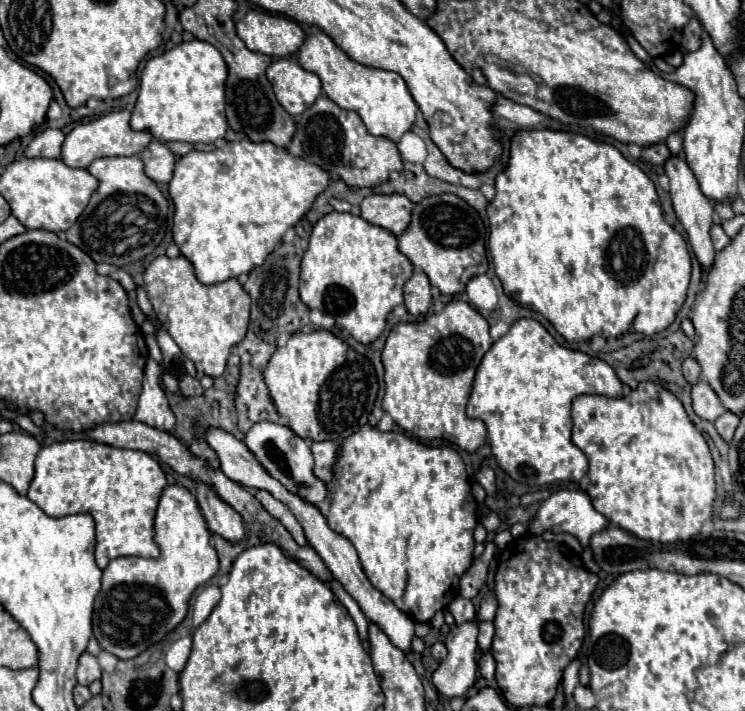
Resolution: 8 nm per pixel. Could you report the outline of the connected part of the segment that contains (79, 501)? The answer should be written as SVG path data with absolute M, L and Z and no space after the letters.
M68 440L44 446L36 456L36 474L28 498L52 518L90 514L96 524L96 564L104 570L118 556L158 558L154 516L166 476L146 452L112 448L92 440Z

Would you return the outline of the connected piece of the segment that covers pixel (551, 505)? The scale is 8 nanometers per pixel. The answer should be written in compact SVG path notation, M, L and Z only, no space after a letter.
M560 490L560 492L554 492L548 500L544 500L536 512L536 516L528 522L528 534L532 536L542 536L544 532L566 532L566 534L572 534L578 538L578 542L582 546L588 546L588 540L592 534L608 528L610 522L600 516L600 512L596 512L592 508L592 500L586 492L582 490Z

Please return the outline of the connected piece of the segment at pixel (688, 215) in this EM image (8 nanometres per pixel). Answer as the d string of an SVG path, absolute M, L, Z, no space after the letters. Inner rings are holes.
M670 156L668 162L664 164L666 168L666 174L670 178L670 196L672 196L672 204L674 204L674 212L678 216L678 220L682 222L684 230L688 232L688 240L690 240L690 246L700 262L700 266L704 268L704 272L708 272L714 264L714 256L716 256L716 250L712 246L712 240L710 240L710 226L714 224L712 220L712 214L714 214L714 208L712 208L712 202L702 194L692 170L688 168L688 164L680 158L680 156Z

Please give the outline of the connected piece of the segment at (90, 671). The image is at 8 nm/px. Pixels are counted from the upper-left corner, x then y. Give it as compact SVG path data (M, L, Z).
M84 652L80 656L80 664L78 664L78 682L82 686L90 686L94 680L100 680L100 676L102 676L102 670L100 670L98 658Z

